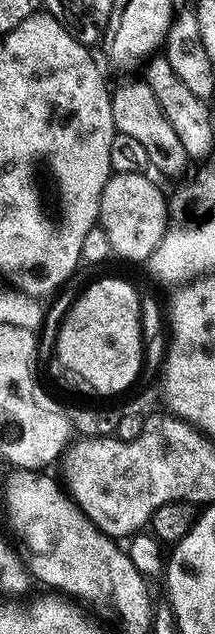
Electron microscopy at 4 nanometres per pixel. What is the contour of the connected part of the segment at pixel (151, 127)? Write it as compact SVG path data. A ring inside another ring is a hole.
M138 81L125 83L122 87L114 86L111 91L111 113L114 128L122 135L135 137L135 141L140 141L143 149L147 149L149 166L154 172L163 169L163 177L179 177L179 169L187 169L190 166L191 158L187 150L164 116L159 101L155 99L147 83Z

